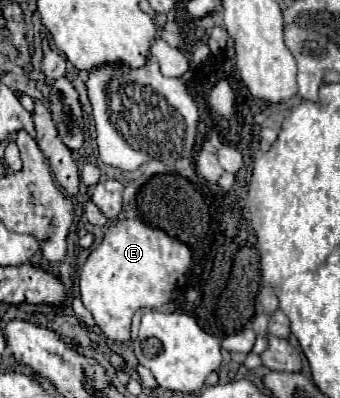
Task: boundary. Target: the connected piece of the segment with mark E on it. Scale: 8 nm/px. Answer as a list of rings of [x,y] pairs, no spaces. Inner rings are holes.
[[[122,219],[106,231],[104,241],[98,245],[98,249],[94,249],[88,255],[88,259],[80,271],[82,303],[92,313],[96,325],[104,331],[104,335],[108,339],[126,341],[126,339],[130,339],[130,321],[132,321],[132,315],[136,313],[136,309],[140,309],[140,307],[156,309],[156,307],[162,307],[162,305],[184,296],[186,271],[188,271],[190,263],[192,263],[192,253],[178,239],[166,235],[160,229],[148,227],[140,219]]]

